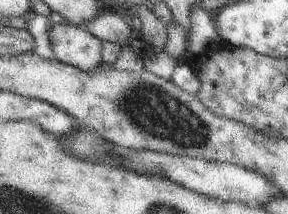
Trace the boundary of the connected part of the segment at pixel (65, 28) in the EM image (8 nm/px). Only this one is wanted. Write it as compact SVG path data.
M69 22L54 24L48 30L54 61L76 66L82 71L91 72L102 64L101 40Z

